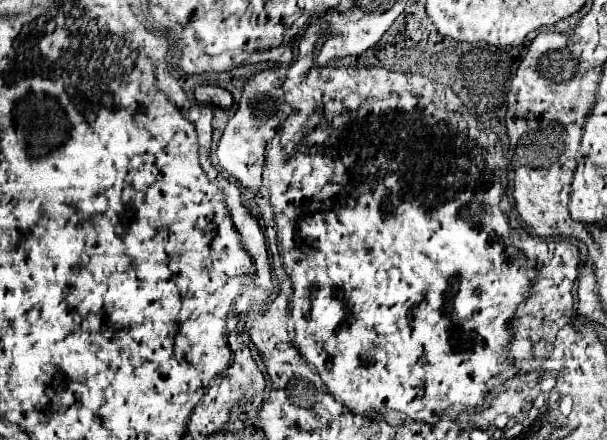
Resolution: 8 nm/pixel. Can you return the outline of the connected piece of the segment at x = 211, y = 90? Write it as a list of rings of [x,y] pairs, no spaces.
[[[196,86],[194,96],[202,104],[212,104],[212,106],[220,106],[220,108],[232,106],[232,94],[220,86]]]

